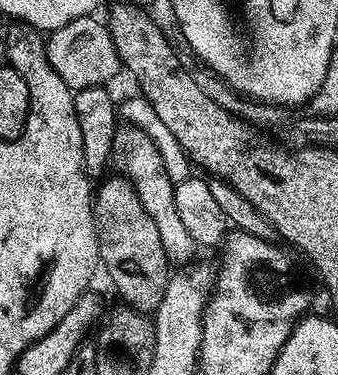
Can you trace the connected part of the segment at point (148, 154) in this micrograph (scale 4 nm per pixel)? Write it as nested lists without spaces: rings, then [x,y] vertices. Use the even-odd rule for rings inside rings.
[[[121,123],[117,126],[113,151],[116,164],[121,164],[120,172],[132,181],[139,199],[142,200],[143,207],[151,215],[151,219],[155,221],[159,237],[162,239],[163,251],[166,252],[169,261],[173,263],[176,261],[181,261],[177,263],[192,262],[195,246],[187,227],[183,227],[183,222],[179,220],[179,211],[175,207],[175,191],[173,190],[175,182],[168,177],[163,159],[160,158],[155,143],[148,137],[144,129],[138,129],[132,124]]]

